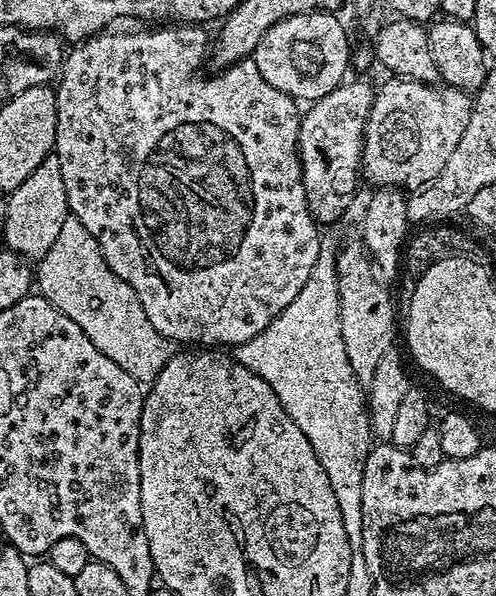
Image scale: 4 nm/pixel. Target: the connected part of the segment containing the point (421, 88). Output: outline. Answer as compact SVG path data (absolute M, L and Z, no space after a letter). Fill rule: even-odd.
M390 78L382 89L377 89L372 109L373 118L366 122L360 167L361 175L366 175L365 183L399 190L421 190L431 184L440 170L444 170L448 158L452 158L452 150L456 150L456 146L466 135L471 111L471 97L463 89ZM377 119L382 128L388 127L390 119L394 119L399 130L406 132L406 148L381 148L378 145Z

